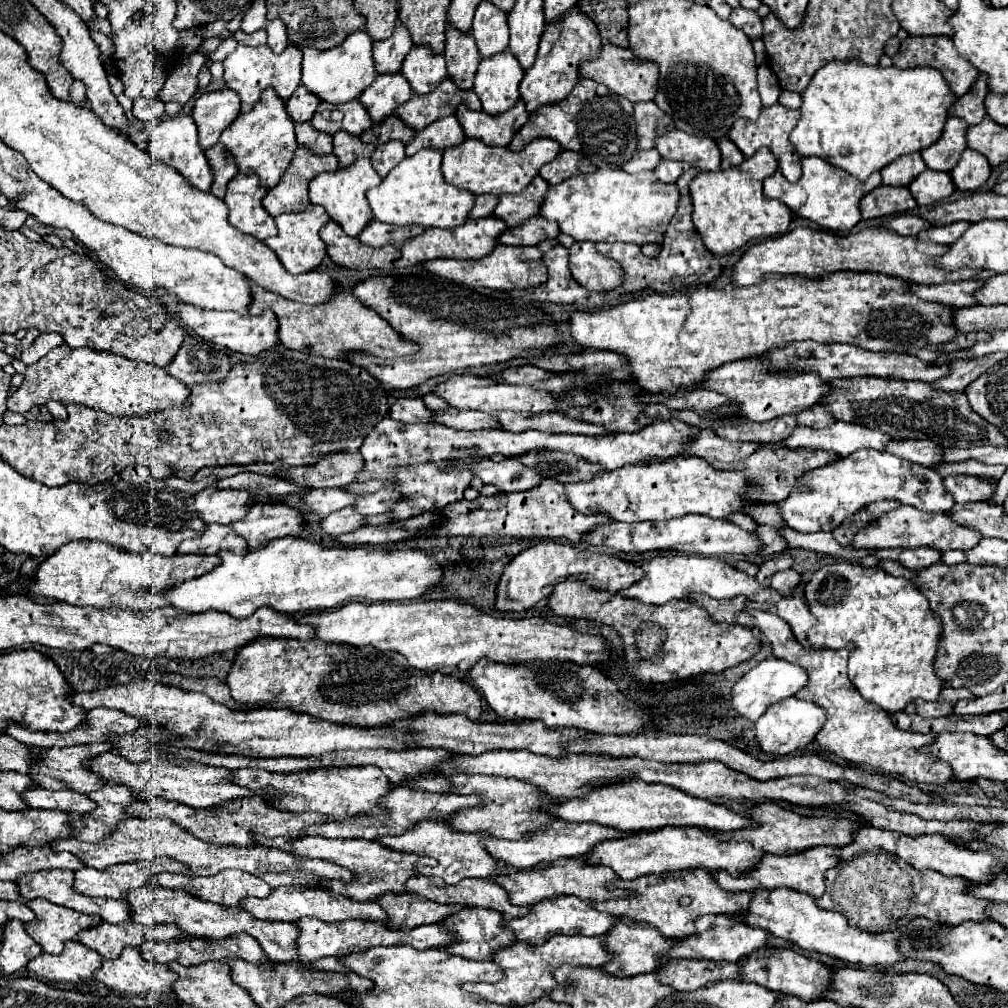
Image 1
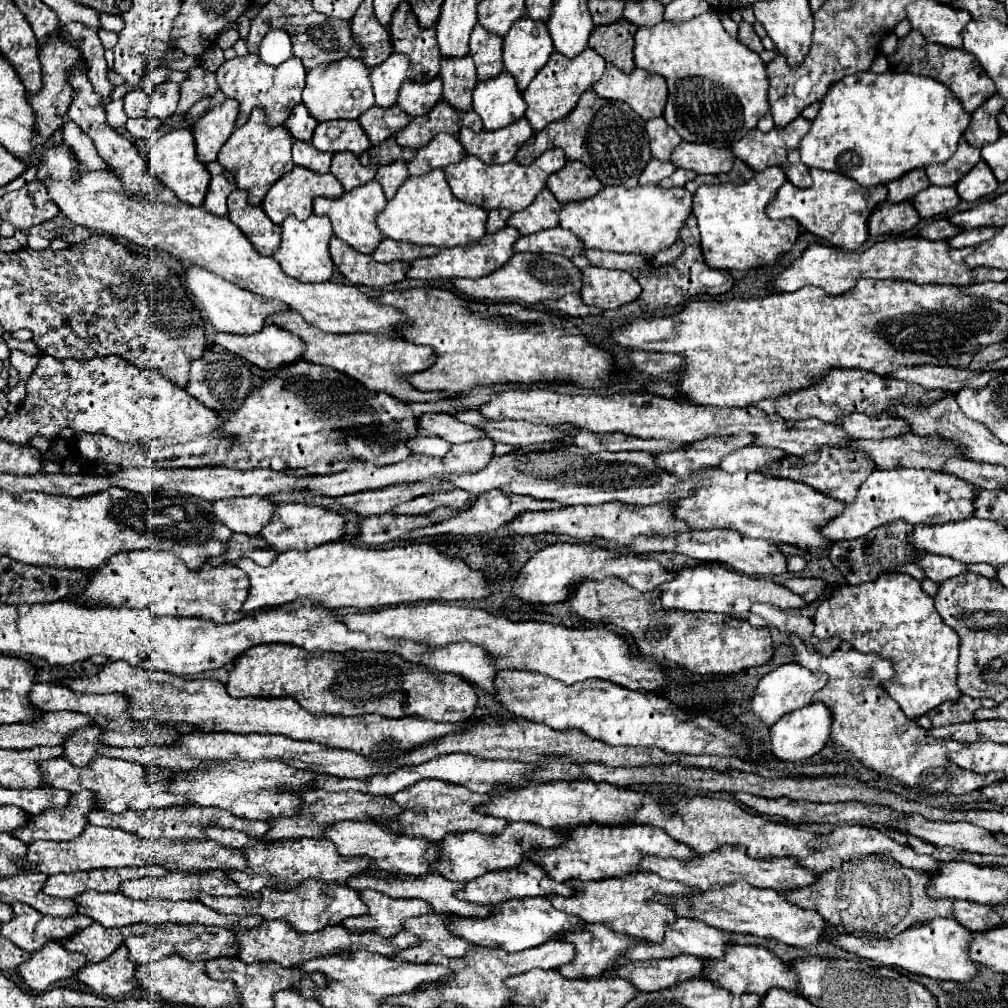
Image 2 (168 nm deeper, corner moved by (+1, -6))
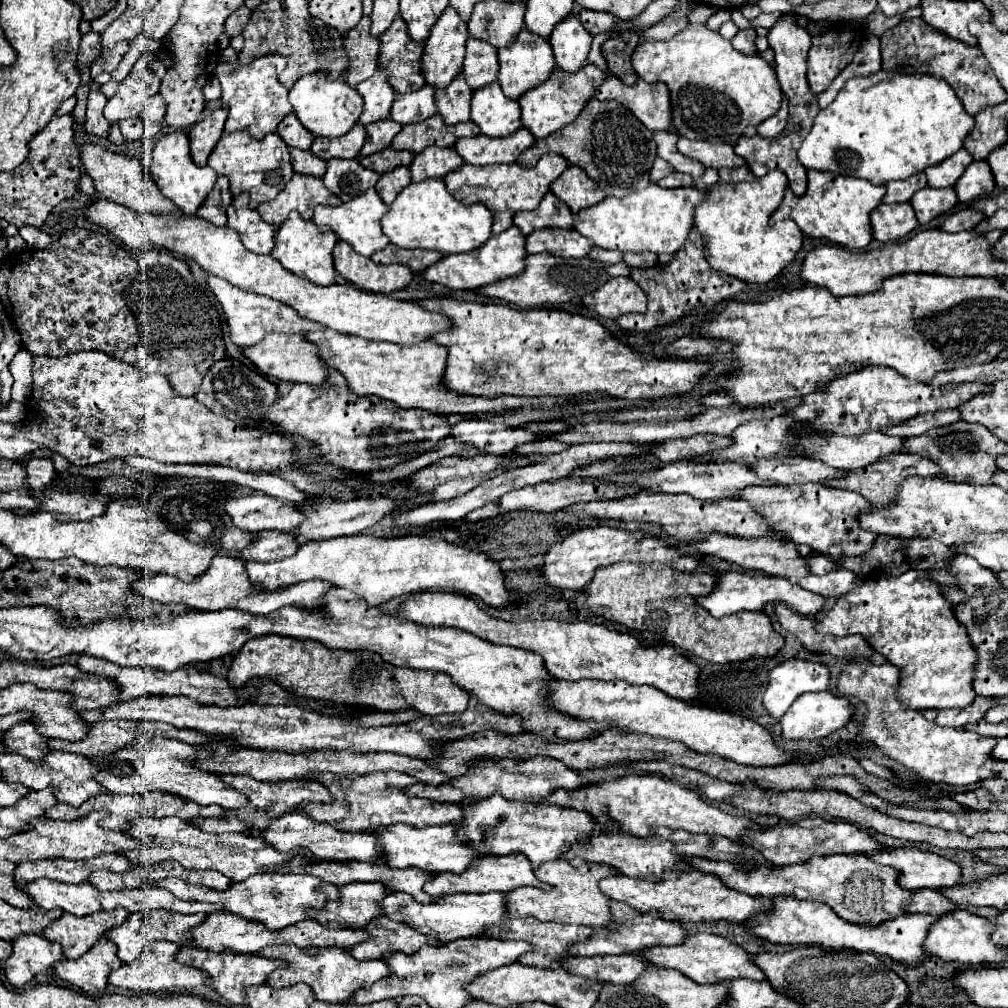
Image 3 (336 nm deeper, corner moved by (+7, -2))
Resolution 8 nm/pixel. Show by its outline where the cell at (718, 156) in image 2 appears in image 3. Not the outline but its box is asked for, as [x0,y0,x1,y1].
[677,137,745,169]

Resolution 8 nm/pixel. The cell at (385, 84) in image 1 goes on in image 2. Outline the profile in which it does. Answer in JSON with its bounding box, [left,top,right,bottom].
[361,105,409,145]

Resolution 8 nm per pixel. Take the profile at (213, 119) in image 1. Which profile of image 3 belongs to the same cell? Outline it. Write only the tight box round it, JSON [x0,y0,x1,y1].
[189,107,227,165]

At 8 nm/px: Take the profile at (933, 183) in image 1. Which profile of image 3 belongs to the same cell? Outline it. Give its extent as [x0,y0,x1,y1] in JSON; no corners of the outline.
[911,187,957,223]

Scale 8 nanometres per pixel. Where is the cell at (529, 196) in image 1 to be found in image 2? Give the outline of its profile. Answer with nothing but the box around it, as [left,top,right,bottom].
[507,189,563,235]

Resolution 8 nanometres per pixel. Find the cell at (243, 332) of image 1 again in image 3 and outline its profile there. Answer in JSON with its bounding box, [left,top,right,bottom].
[241,333,327,385]

